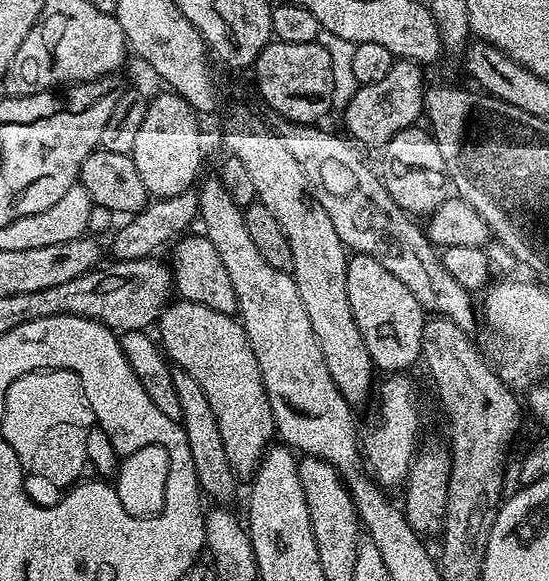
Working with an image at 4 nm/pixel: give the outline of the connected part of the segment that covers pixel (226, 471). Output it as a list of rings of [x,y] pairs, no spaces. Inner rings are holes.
[[[175,368],[171,375],[173,388],[177,388],[177,400],[181,403],[179,422],[189,440],[189,452],[193,452],[193,468],[199,477],[199,489],[215,501],[212,503],[227,504],[235,494],[237,475],[229,464],[229,456],[225,456],[225,444],[221,444],[221,432],[217,429],[217,416],[213,416],[209,396],[205,396],[205,388],[201,388],[201,384],[197,384],[189,372]]]

